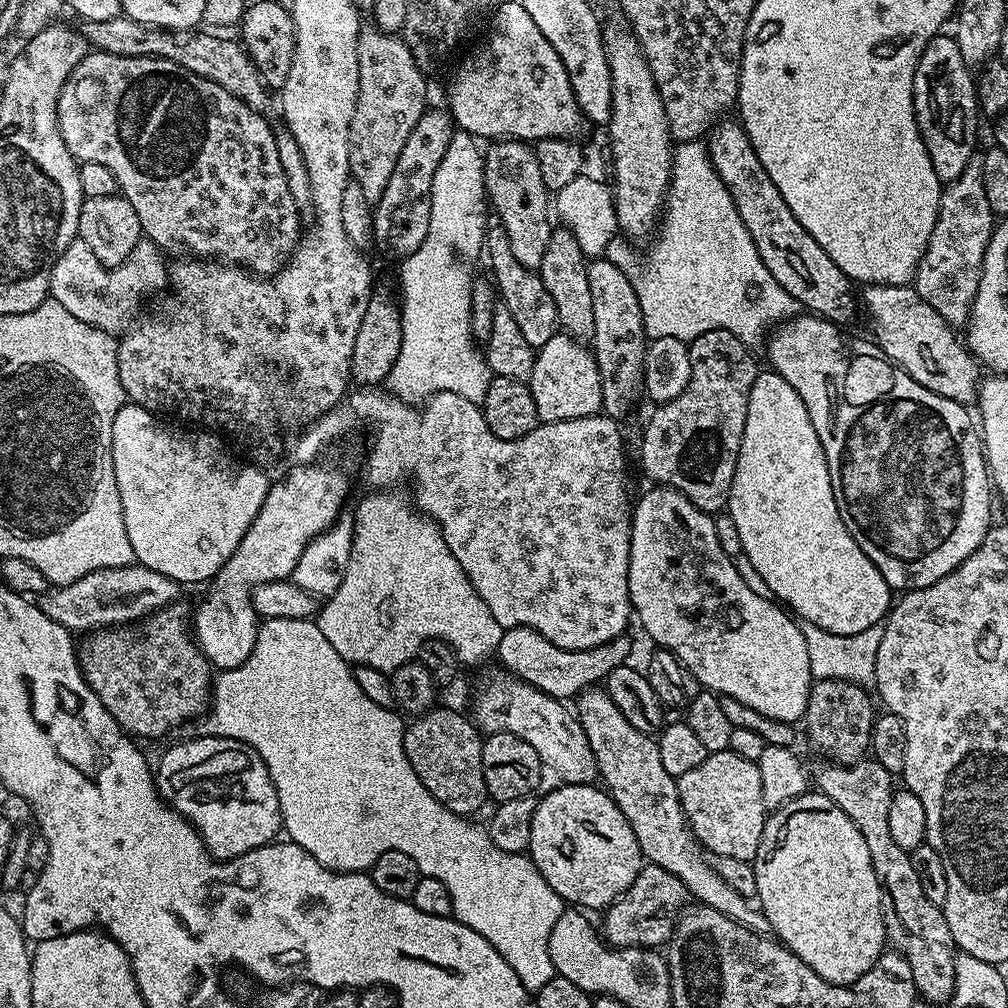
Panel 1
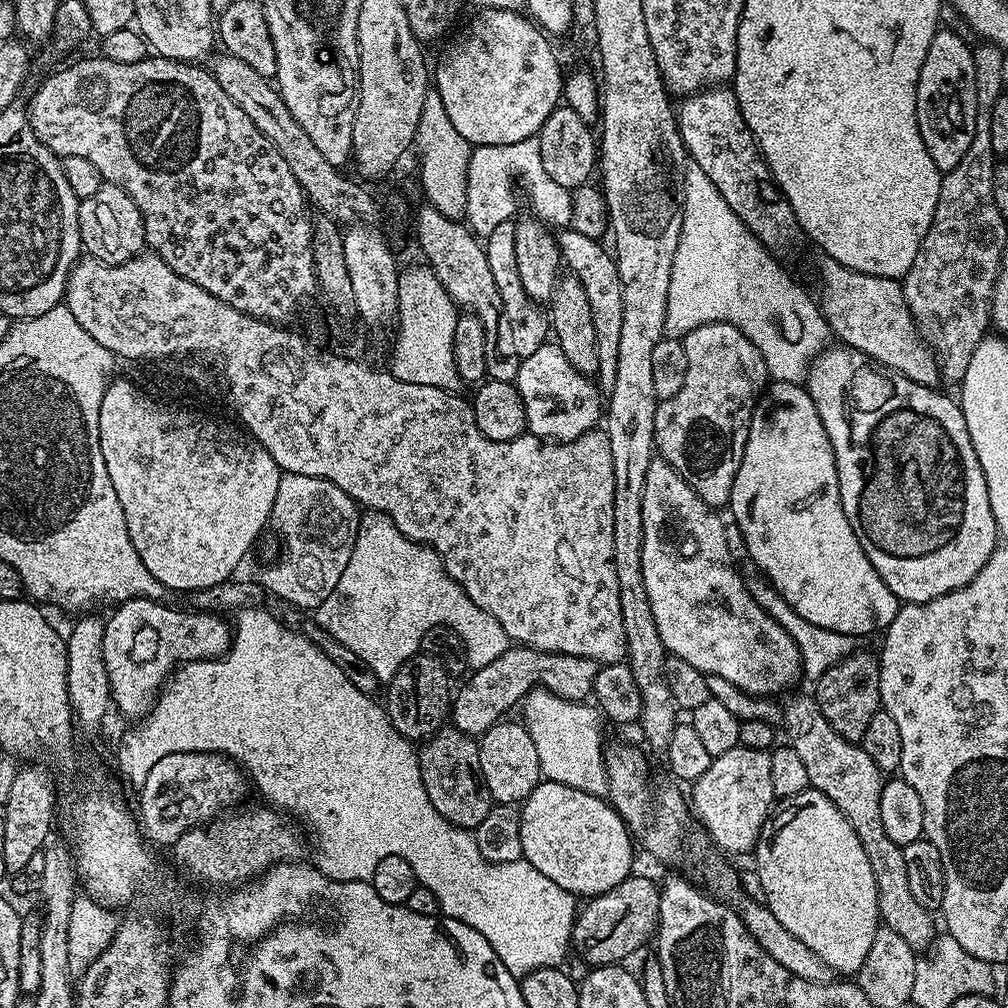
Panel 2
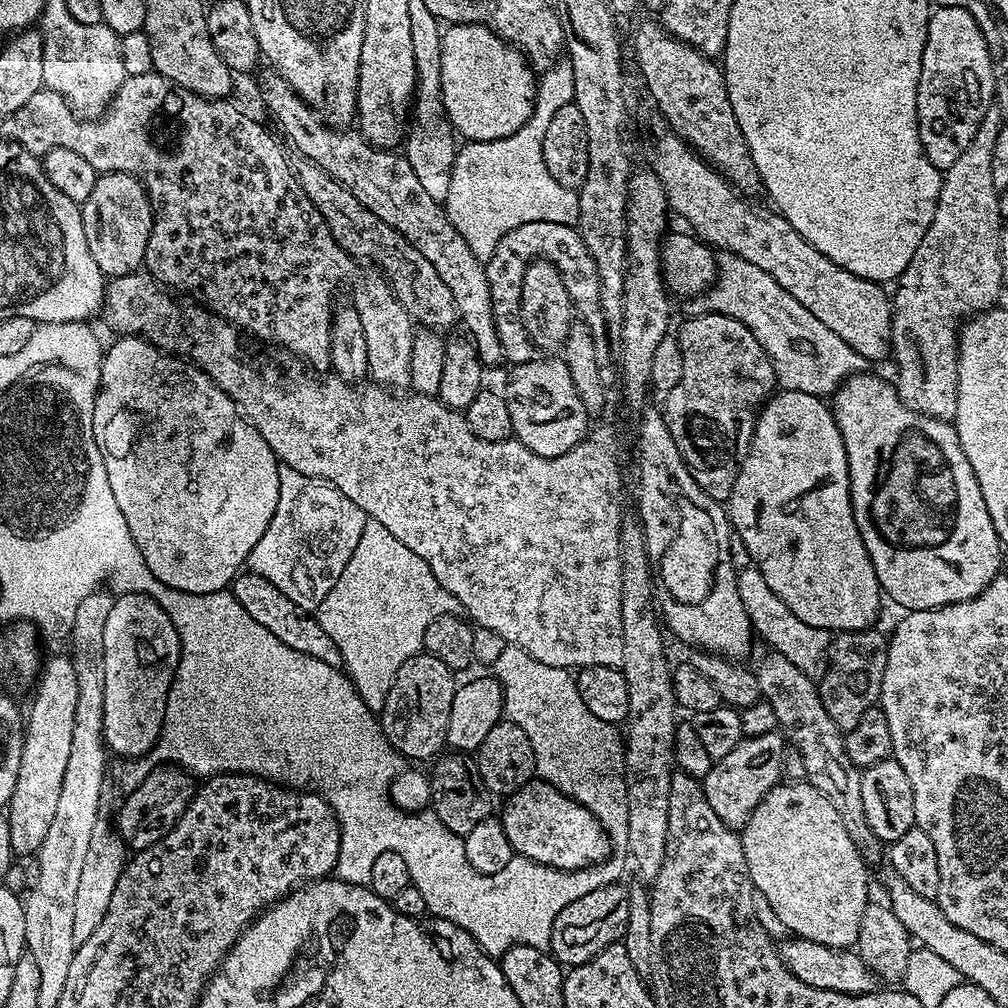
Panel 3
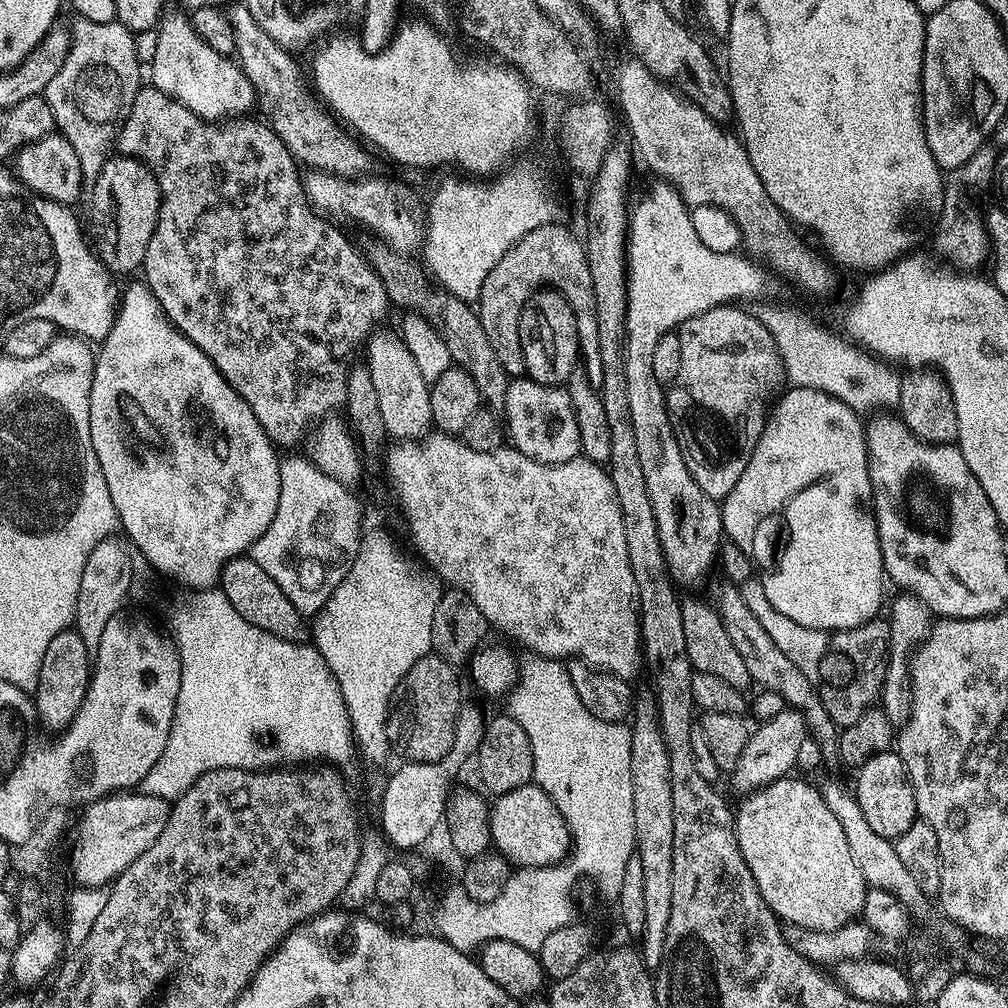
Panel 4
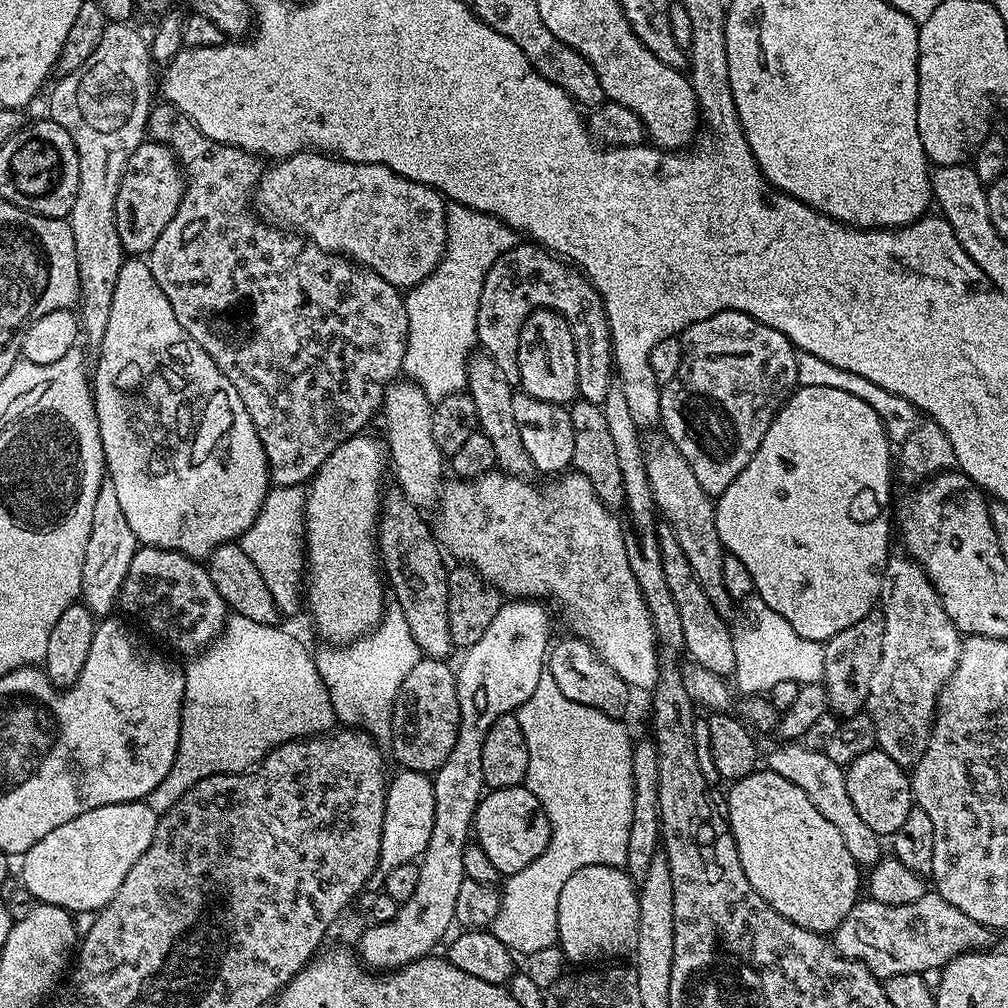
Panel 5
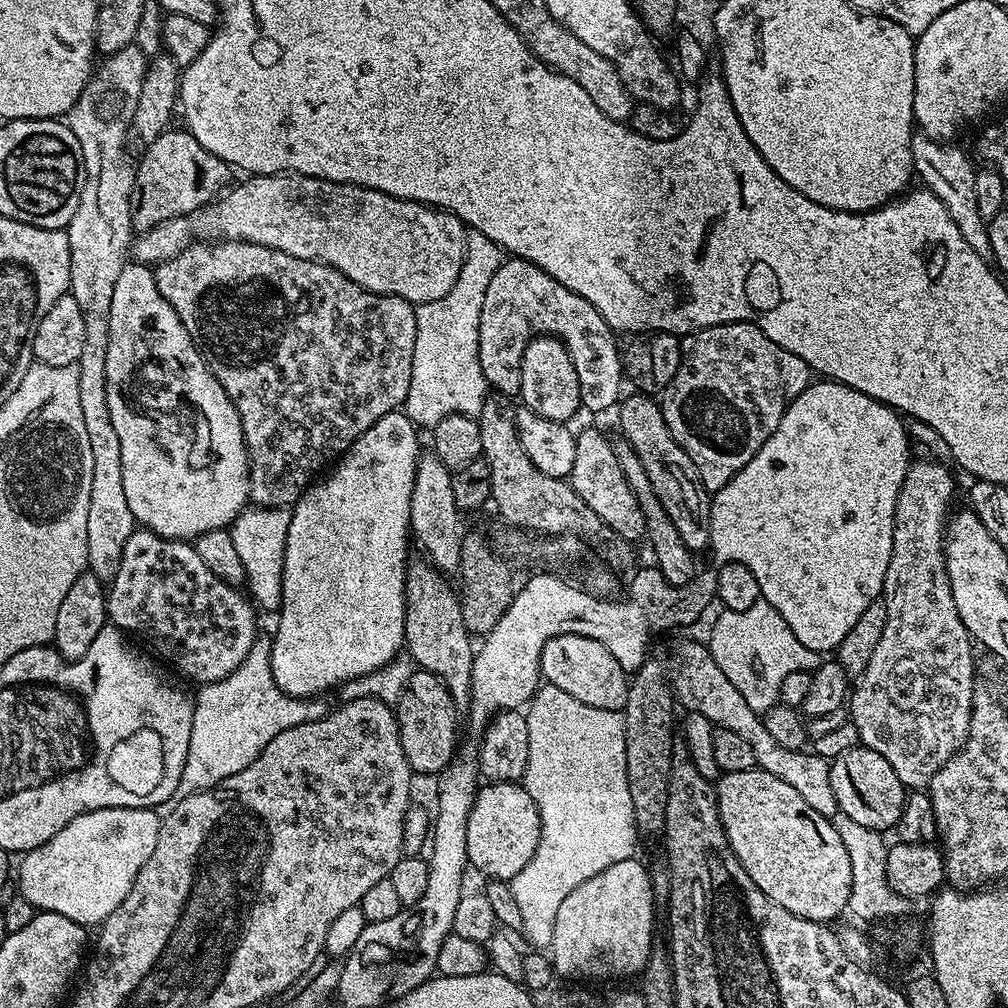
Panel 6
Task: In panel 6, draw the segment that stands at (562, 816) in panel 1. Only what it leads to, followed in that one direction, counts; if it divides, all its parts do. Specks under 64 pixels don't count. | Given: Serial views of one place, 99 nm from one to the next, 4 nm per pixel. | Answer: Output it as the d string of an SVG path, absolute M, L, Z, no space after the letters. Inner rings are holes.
M488 782L477 791L474 798L474 806L470 810L470 818L466 822L466 854L468 855L468 863L473 869L484 875L488 880L503 880L510 882L518 874L518 870L522 870L526 866L526 862L530 862L534 858L534 850L538 850L538 842L540 841L540 815L538 814L538 806L534 802L534 798L530 798L530 794L519 783L514 784L498 784Z

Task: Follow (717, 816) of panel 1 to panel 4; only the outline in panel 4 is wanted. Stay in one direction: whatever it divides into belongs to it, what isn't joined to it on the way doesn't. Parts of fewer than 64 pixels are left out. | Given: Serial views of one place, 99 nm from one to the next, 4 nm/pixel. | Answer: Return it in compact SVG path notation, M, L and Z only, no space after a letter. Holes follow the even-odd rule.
M785 707L778 718L757 723L746 742L746 750L742 750L742 758L738 758L738 766L730 773L733 790L739 794L757 792L767 784L785 779L791 773L788 771L796 768L798 749L809 736L809 730L804 725L804 715L795 708Z

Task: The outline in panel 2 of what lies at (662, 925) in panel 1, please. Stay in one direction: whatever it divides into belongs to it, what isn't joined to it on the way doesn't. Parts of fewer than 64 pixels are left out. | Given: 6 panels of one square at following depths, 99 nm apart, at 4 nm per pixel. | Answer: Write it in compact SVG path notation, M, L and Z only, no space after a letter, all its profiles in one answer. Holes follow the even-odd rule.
M633 874L622 881L614 890L591 897L588 904L579 909L572 923L571 943L584 955L588 966L624 962L648 939L657 935L660 923L660 888L648 876Z

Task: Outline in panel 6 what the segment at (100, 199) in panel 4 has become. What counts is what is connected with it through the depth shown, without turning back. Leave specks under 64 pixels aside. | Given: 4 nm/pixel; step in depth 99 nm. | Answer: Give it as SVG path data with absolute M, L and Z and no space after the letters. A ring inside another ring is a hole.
M165 130L154 138L144 149L144 157L140 164L135 165L136 177L132 187L132 227L137 233L150 230L162 222L166 222L175 216L185 216L194 210L204 208L212 203L229 187L228 172L230 166L225 160L219 160L214 154L210 154L194 137L191 132L181 130L181 132L172 132Z

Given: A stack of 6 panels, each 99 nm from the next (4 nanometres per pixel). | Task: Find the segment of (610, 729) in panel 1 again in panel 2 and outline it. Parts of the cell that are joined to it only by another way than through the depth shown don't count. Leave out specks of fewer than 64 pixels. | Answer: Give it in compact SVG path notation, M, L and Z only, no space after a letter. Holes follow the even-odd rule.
M609 743L604 749L604 765L608 774L607 799L616 813L624 819L633 841L639 847L641 844L654 859L661 860L664 864L673 864L676 867L673 869L699 882L713 900L719 900L721 904L733 908L748 933L760 943L766 954L770 954L770 958L774 958L774 962L778 962L778 966L786 966L790 974L806 978L806 982L825 983L829 979L830 970L822 962L822 958L818 958L818 954L814 954L814 950L810 950L806 942L794 938L794 934L790 934L790 930L786 930L786 926L782 926L782 922L774 918L767 904L759 904L744 893L740 884L741 873L724 861L727 859L708 839L708 833L690 815L690 804L685 793L683 796L675 788L675 783L648 785L648 760L644 757L645 749L640 748L635 748L632 744Z

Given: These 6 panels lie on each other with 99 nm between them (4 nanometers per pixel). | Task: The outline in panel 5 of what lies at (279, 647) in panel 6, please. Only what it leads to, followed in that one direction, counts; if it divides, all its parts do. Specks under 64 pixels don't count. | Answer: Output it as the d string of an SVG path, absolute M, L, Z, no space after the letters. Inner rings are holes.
M369 434L351 436L312 477L304 502L304 546L306 549L306 612L312 615L316 628L328 632L327 643L347 646L368 635L380 625L386 611L386 580L378 555L378 521L382 503L380 483L386 476L386 448Z

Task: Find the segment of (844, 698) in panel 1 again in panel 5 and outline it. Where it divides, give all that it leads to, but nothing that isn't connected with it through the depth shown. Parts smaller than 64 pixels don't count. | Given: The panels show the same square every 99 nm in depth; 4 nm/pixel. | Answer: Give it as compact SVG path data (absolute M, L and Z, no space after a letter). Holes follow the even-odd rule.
M873 610L858 618L854 626L846 626L824 644L826 662L822 683L828 695L828 706L833 716L845 718L865 711L870 694L870 678L874 678L874 666L882 658L882 638L886 630L884 614Z

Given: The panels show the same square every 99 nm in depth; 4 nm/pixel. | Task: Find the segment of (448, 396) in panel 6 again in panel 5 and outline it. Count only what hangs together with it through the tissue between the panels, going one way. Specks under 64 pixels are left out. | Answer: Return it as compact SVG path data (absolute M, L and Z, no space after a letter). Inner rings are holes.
M455 202L449 203L446 208L446 234L448 241L438 267L421 284L403 293L408 319L408 349L404 355L402 372L433 402L467 389L468 357L473 355L478 344L476 319L484 279L490 266L494 266L494 262L498 262L498 258L502 258L502 254L506 254L506 250L510 250L518 242L517 233L513 232L507 224L503 224L497 216Z

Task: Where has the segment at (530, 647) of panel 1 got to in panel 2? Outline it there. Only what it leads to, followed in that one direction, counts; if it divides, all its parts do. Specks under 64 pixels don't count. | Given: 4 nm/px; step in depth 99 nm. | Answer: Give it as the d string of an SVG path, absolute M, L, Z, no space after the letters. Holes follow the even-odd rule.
M510 646L504 651L502 658L494 658L490 666L475 669L463 681L465 684L461 686L460 693L451 697L451 727L457 728L467 736L479 738L486 730L490 730L490 726L499 724L505 714L511 713L508 711L515 704L517 707L534 686L545 688L547 692L553 692L567 700L587 701L592 696L594 678L600 667L601 665L590 658Z

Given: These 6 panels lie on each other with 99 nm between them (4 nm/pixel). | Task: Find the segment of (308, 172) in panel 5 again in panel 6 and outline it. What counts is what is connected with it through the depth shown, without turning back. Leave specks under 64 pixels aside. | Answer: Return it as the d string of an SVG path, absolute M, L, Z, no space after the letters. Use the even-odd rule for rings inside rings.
M297 172L249 175L237 188L229 187L206 207L185 216L175 216L139 233L132 241L130 256L137 264L165 264L167 260L185 255L191 240L224 240L282 250L294 258L330 266L366 290L383 296L397 296L409 300L414 306L434 302L450 292L450 286L458 280L468 249L466 226L452 212L442 212L413 200L394 198L376 188L339 184Z

